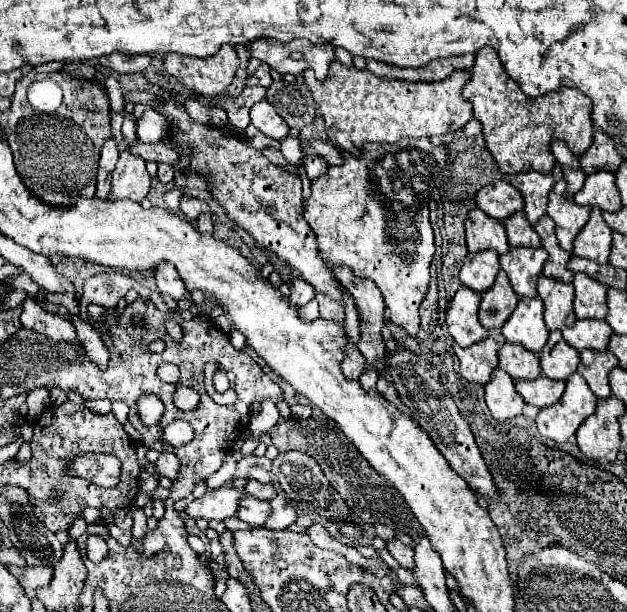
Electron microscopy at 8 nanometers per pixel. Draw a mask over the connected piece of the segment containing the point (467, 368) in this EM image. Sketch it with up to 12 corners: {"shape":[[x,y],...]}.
{"shape":[[500,330],[454,354],[468,382],[486,384],[506,340]]}

